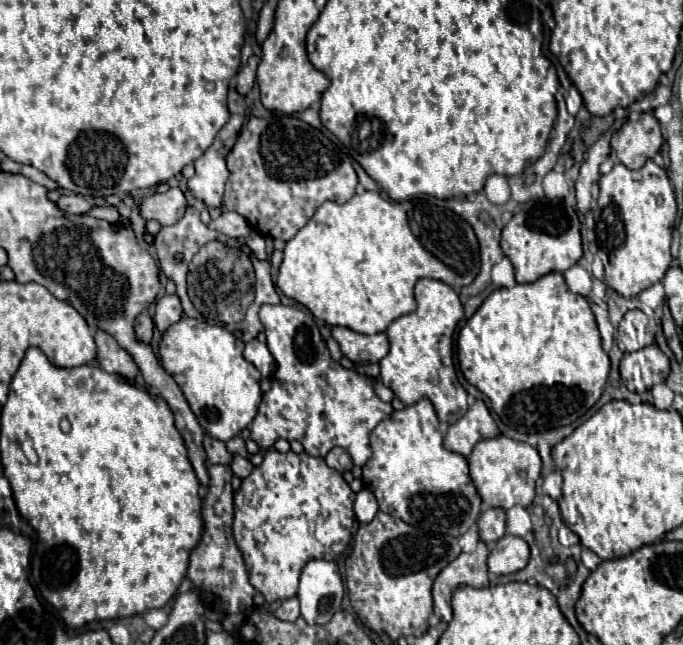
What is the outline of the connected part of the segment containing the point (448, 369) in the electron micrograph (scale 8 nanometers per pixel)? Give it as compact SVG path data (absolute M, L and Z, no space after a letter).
M422 278L414 286L417 308L410 316L396 318L386 334L390 340L390 352L380 360L380 380L394 392L404 404L414 404L420 398L428 398L434 404L440 422L454 424L468 410L468 394L456 378L452 362L452 336L456 324L464 316L458 294L444 282Z

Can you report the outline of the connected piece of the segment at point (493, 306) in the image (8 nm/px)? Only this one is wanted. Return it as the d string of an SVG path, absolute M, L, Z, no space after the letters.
M550 272L530 284L494 290L460 330L456 352L464 378L490 398L500 420L528 434L572 424L598 402L610 372L610 358L602 350L590 304L584 296L568 290L560 272Z

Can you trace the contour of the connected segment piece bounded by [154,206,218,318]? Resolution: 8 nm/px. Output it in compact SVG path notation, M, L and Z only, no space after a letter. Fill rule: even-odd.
M192 206L186 208L186 214L184 214L176 224L172 224L172 226L162 226L160 232L158 232L156 238L154 238L154 246L156 246L158 260L160 260L160 268L162 268L162 272L164 272L170 280L174 280L174 284L176 284L176 294L178 294L178 298L180 298L180 302L182 302L183 313L186 314L186 316L190 316L190 318L198 318L201 314L192 304L188 294L186 294L188 264L190 264L192 256L200 250L200 246L204 246L208 240L216 240L216 238L218 238L218 232L216 232L216 230L210 230L206 224L202 224L198 210L192 208ZM176 252L184 254L186 260L182 260L180 264L174 264L174 262L172 262L172 256L174 256Z

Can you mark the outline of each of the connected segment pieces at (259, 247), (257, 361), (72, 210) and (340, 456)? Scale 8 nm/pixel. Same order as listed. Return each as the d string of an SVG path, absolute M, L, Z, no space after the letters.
M252 230L252 234L246 238L246 246L252 250L252 254L258 258L258 260L266 260L266 248L264 248L264 238L260 232Z
M250 340L250 342L246 344L246 348L244 348L244 358L246 358L248 362L252 362L252 364L260 370L260 374L266 376L266 378L272 376L274 370L276 370L276 362L274 362L274 358L272 358L268 346L262 344L262 342L258 342L258 340Z
M62 194L60 200L56 202L56 206L60 210L66 210L68 214L86 214L92 208L92 204L78 194Z
M334 448L334 450L330 450L328 456L326 456L324 460L326 460L326 464L328 464L330 468L334 468L334 470L338 470L338 472L350 470L350 468L354 466L350 454L348 454L346 450L342 450L342 448Z

